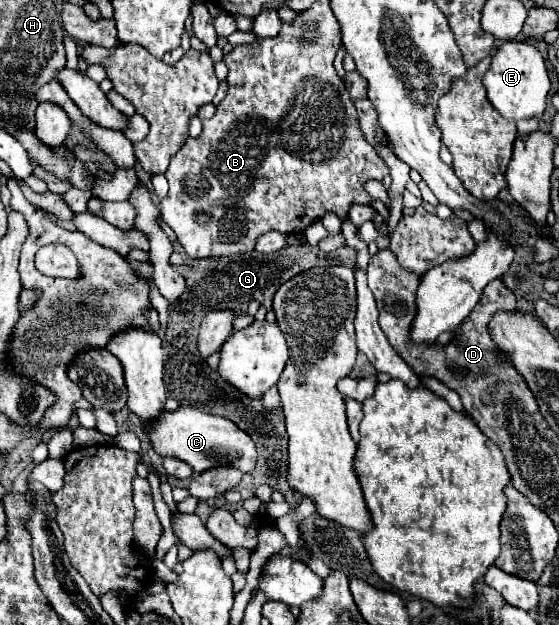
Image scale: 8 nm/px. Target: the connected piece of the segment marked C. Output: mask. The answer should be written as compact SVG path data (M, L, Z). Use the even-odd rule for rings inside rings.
M178 406L174 412L160 412L160 416L144 426L144 434L148 436L156 454L162 458L174 456L186 462L196 474L224 464L228 466L228 462L240 472L252 472L256 466L256 446L244 430L240 430L228 418L206 414L194 406ZM220 454L224 454L224 458L220 458Z

